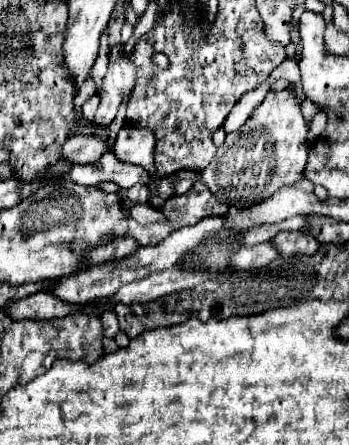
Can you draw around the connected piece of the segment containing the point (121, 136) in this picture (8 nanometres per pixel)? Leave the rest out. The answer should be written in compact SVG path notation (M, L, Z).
M123 126L115 138L113 152L119 160L143 166L145 170L149 170L151 179L158 179L155 164L153 164L155 132L151 128Z

